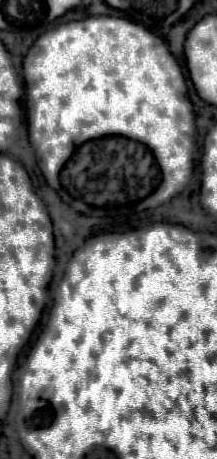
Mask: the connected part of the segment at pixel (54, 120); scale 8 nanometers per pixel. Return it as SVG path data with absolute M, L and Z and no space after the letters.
M88 17L84 21L70 21L64 25L58 25L50 31L46 31L44 35L40 35L34 45L30 47L30 51L26 53L24 61L22 61L22 73L24 73L24 83L26 83L26 117L28 117L28 137L30 143L36 145L38 149L38 163L40 169L44 169L44 177L50 183L50 187L54 189L58 185L58 169L64 167L64 163L72 157L72 153L76 151L76 147L80 147L86 141L92 139L100 139L100 137L108 137L108 135L120 135L120 137L128 137L134 141L140 141L144 145L150 147L150 151L154 153L158 165L160 165L160 173L162 173L162 187L152 195L156 199L156 207L160 203L168 202L175 195L178 195L186 185L188 179L192 177L192 149L194 149L194 135L196 135L196 125L194 125L194 113L192 113L192 103L188 101L188 87L182 75L180 65L176 63L176 59L168 53L166 41L156 37L154 33L150 33L148 29L130 23L126 19L120 17Z

